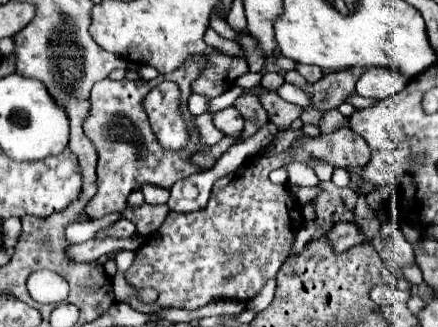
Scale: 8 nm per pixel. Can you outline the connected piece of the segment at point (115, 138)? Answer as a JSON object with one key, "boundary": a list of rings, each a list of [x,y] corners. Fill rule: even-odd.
{"boundary":[[[190,55],[186,59],[186,63],[172,71],[167,75],[159,75],[152,81],[112,81],[112,79],[104,79],[98,81],[92,87],[90,93],[90,119],[86,119],[86,137],[94,143],[96,151],[98,151],[98,165],[96,165],[96,175],[98,175],[98,191],[94,195],[94,199],[90,199],[90,203],[86,205],[86,213],[92,217],[104,217],[108,213],[116,213],[122,211],[126,207],[126,199],[134,189],[140,189],[144,183],[152,183],[152,185],[160,185],[170,189],[178,179],[186,179],[194,173],[204,171],[202,167],[194,165],[190,161],[190,157],[198,152],[207,151],[210,147],[204,145],[199,136],[199,132],[195,125],[194,115],[189,112],[187,103],[188,97],[192,95],[190,91],[190,83],[194,79],[198,79],[198,75],[202,75],[202,71],[206,69],[206,57],[204,55]],[[160,81],[176,81],[180,85],[180,112],[182,113],[186,125],[188,127],[190,139],[185,150],[172,153],[166,151],[158,145],[156,135],[150,129],[148,123],[148,115],[142,107],[142,99],[144,95],[158,85]]]}

